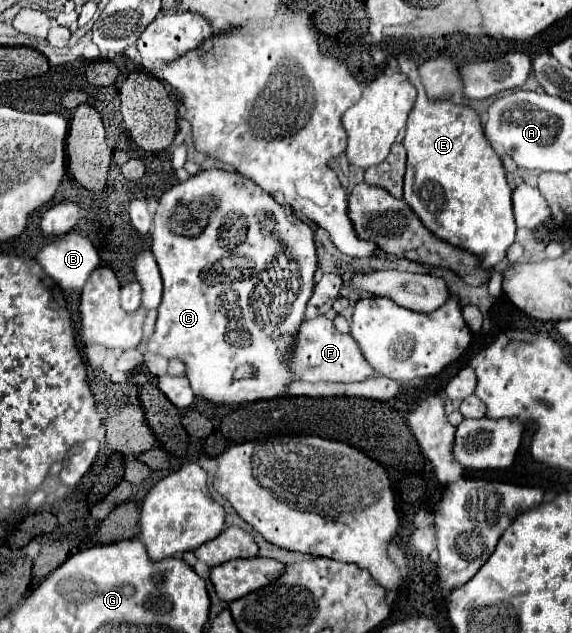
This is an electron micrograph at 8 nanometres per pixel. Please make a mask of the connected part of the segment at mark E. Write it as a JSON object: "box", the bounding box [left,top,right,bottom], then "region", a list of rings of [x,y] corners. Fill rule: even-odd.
{"box":[398,55,516,269],"region":[[[398,55],[398,67],[402,73],[410,77],[412,85],[418,89],[418,99],[410,111],[404,137],[404,147],[408,151],[404,176],[404,199],[410,203],[414,213],[436,237],[452,243],[454,247],[472,251],[482,259],[482,267],[492,269],[500,259],[504,259],[506,249],[514,243],[514,233],[516,233],[516,223],[512,213],[512,189],[506,181],[502,159],[486,141],[480,115],[472,107],[456,105],[450,99],[444,99],[444,101],[430,99],[422,87],[418,65],[410,57]]]}

